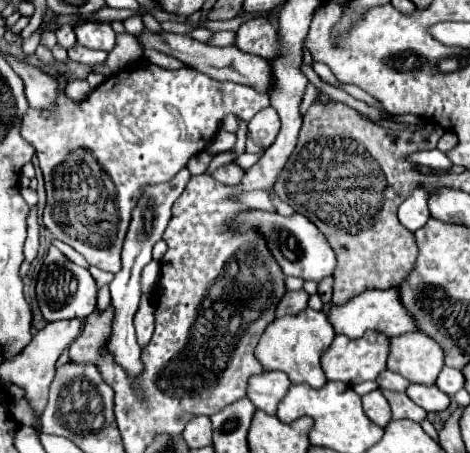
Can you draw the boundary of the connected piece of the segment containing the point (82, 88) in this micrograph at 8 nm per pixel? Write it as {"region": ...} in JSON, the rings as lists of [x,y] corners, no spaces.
{"region":[[[73,79],[69,85],[67,85],[67,91],[65,91],[71,99],[83,99],[91,93],[91,87],[85,79]]]}

